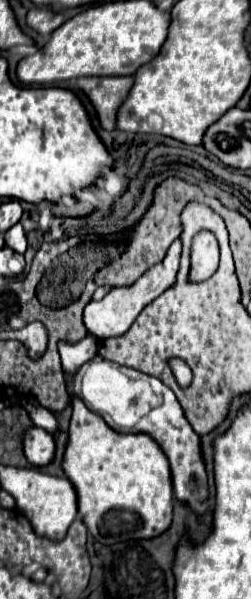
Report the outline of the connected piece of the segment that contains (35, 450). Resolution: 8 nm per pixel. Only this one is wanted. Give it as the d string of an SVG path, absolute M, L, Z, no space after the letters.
M40 427L26 429L26 433L22 437L22 447L24 447L26 459L36 467L48 465L54 457L54 451L56 451L52 435Z

